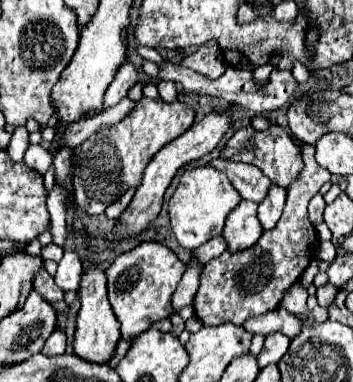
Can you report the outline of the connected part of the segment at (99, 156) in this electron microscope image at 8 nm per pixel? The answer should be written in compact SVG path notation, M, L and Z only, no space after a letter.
M142 97L138 107L120 125L90 135L76 151L74 203L88 215L100 215L130 187L138 187L150 159L194 123L194 111L184 103L166 103Z

